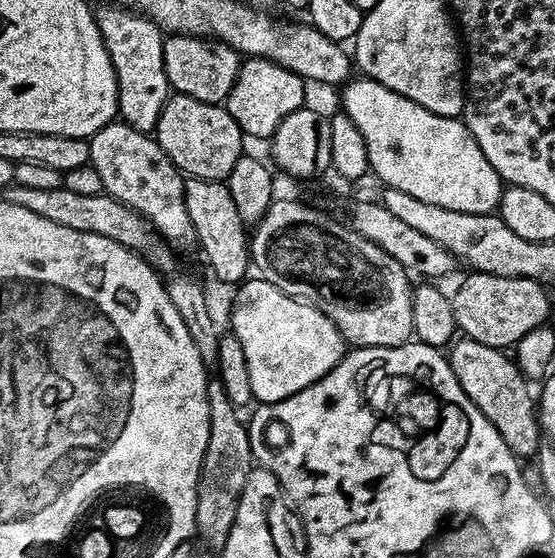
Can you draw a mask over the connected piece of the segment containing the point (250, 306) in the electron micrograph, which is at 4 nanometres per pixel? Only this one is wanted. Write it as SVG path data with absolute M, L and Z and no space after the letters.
M250 277L237 288L238 307L230 315L229 330L238 336L240 345L248 357L248 377L254 383L254 399L263 404L279 403L320 381L347 354L348 344L342 338L338 327L324 313L317 311L310 303L301 303L286 295L276 285L261 277Z

